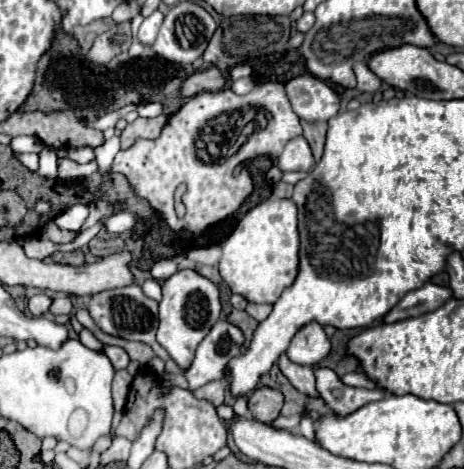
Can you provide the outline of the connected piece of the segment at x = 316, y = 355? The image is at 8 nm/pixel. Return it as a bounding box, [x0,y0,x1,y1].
[287,321,331,365]

